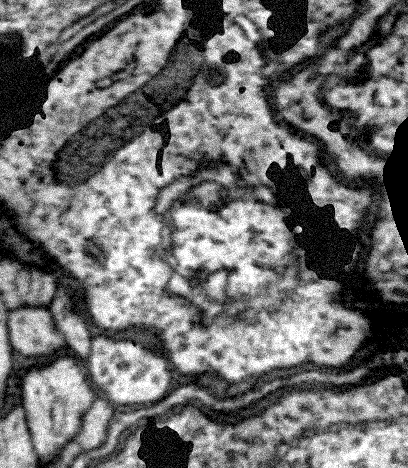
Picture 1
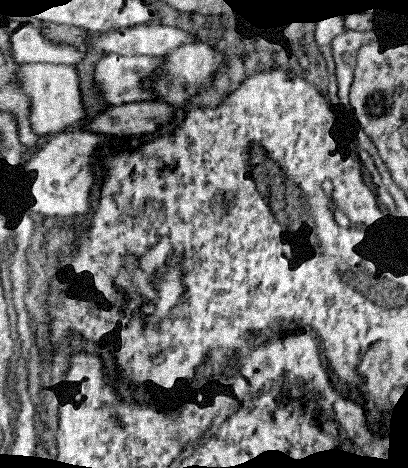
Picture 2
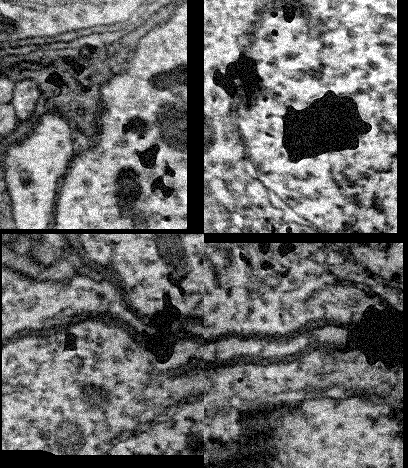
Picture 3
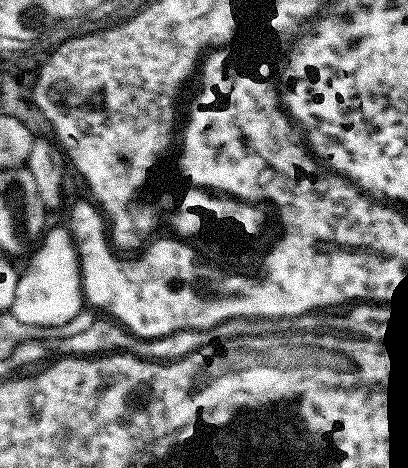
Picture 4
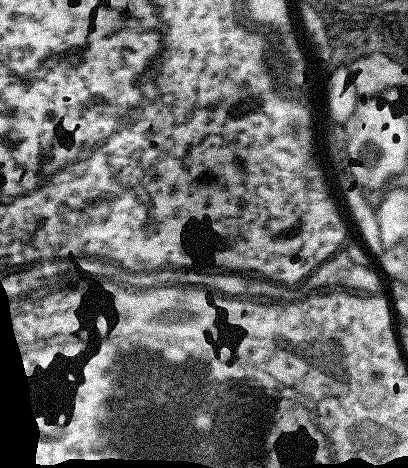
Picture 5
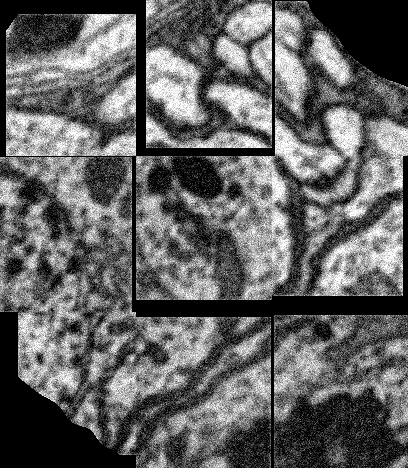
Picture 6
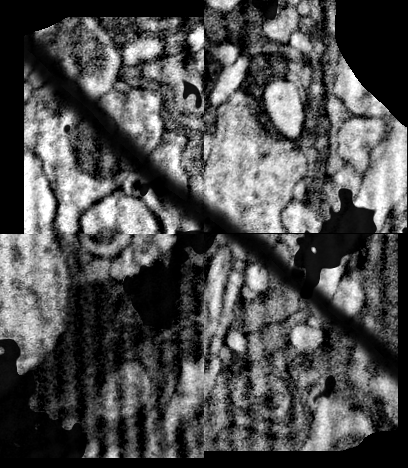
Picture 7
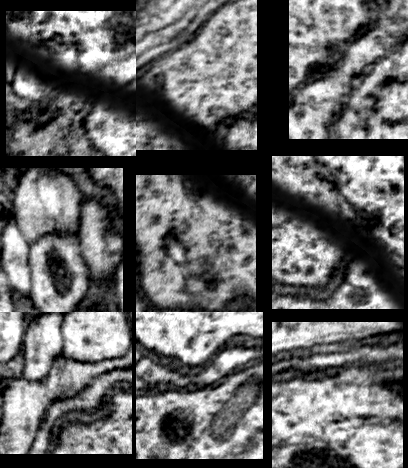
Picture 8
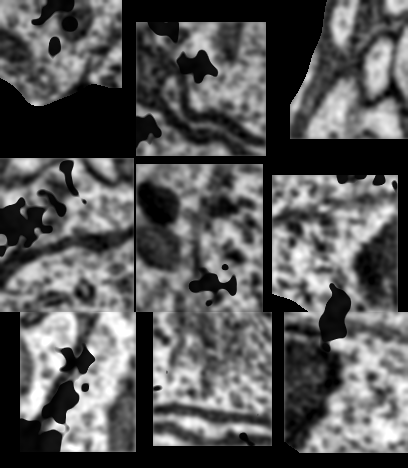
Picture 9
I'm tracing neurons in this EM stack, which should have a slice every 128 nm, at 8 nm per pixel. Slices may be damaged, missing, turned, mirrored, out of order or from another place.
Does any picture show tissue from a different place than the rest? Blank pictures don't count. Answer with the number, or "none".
7

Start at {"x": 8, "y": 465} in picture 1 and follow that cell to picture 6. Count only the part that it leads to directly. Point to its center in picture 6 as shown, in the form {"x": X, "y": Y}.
{"x": 345, "y": 128}

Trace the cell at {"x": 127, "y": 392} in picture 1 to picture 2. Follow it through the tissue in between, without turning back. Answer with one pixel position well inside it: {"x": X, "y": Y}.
{"x": 56, "y": 180}

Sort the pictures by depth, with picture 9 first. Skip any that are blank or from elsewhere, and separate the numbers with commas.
9, 3, 6, 5, 4, 8, 2, 1

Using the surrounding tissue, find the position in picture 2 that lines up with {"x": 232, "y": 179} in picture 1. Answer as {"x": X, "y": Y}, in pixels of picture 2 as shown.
{"x": 217, "y": 301}

